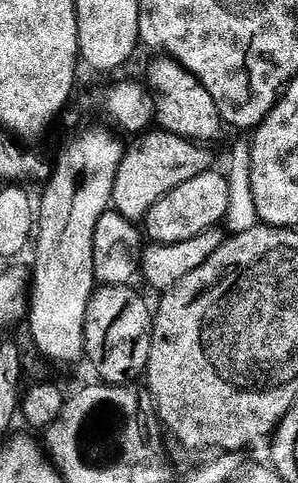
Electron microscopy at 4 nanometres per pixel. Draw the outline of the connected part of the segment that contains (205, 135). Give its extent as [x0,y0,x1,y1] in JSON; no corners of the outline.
[147,57,225,141]

